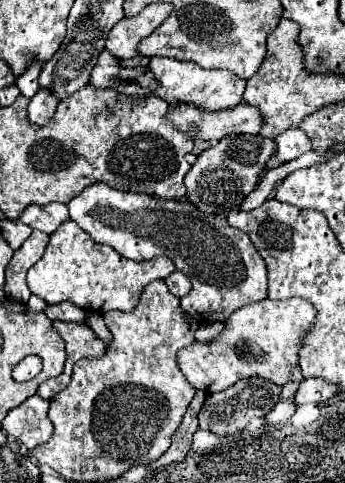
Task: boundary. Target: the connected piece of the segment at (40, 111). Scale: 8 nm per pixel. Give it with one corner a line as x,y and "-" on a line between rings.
39,89
35,97
31,97
29,101
29,123
33,127
43,127
45,123
49,123
49,119
55,113
57,107
57,99
47,91
47,89

